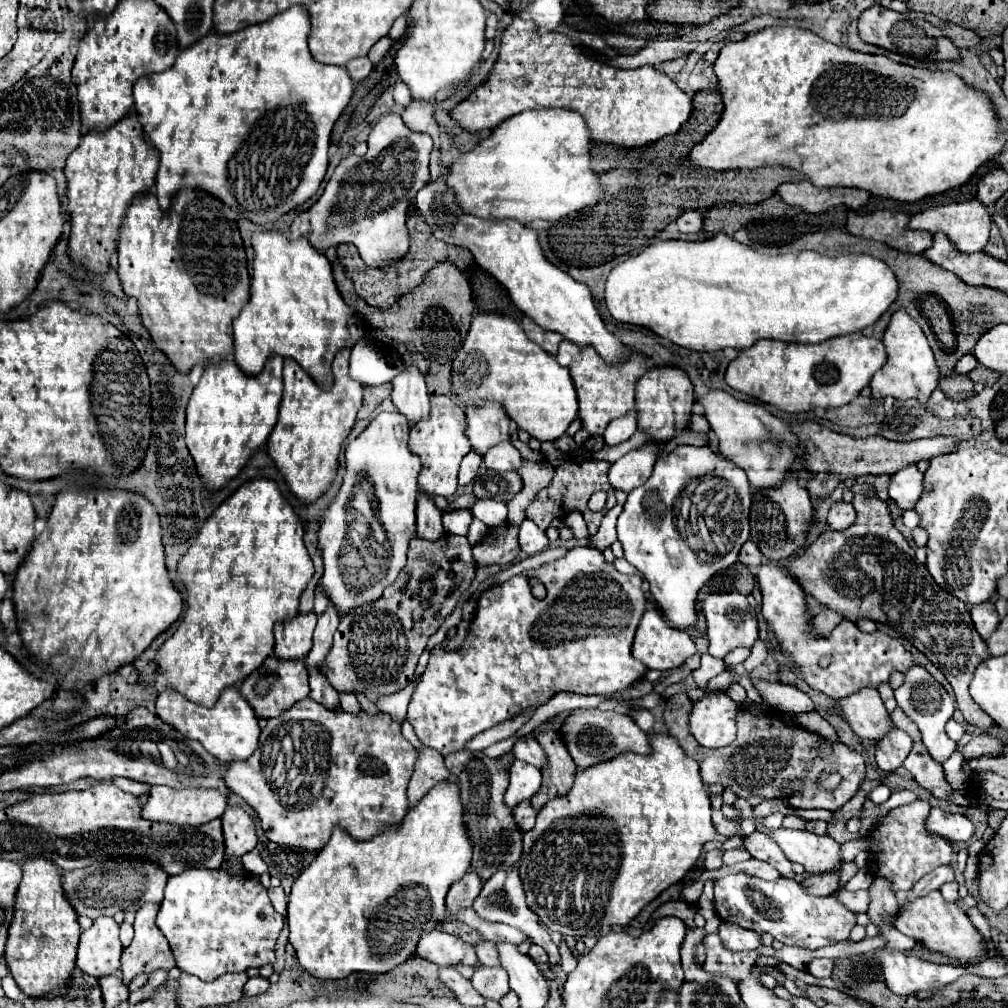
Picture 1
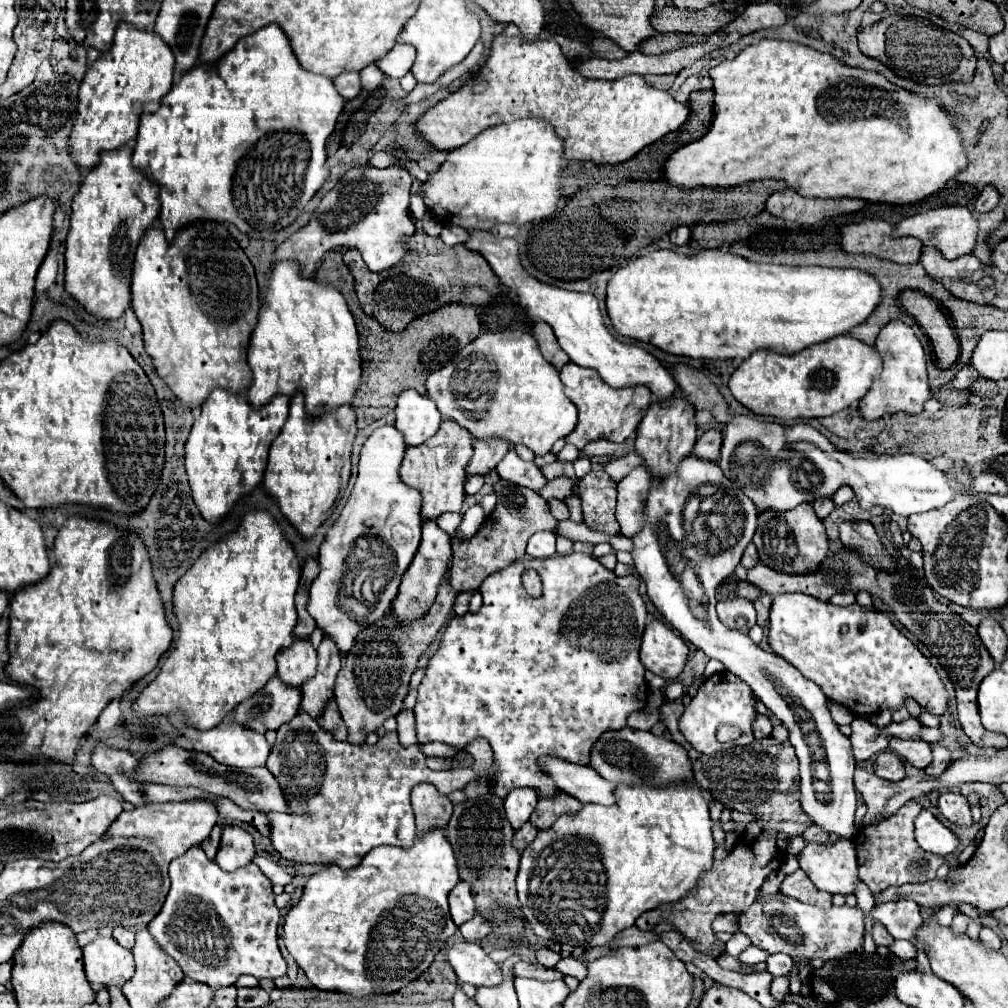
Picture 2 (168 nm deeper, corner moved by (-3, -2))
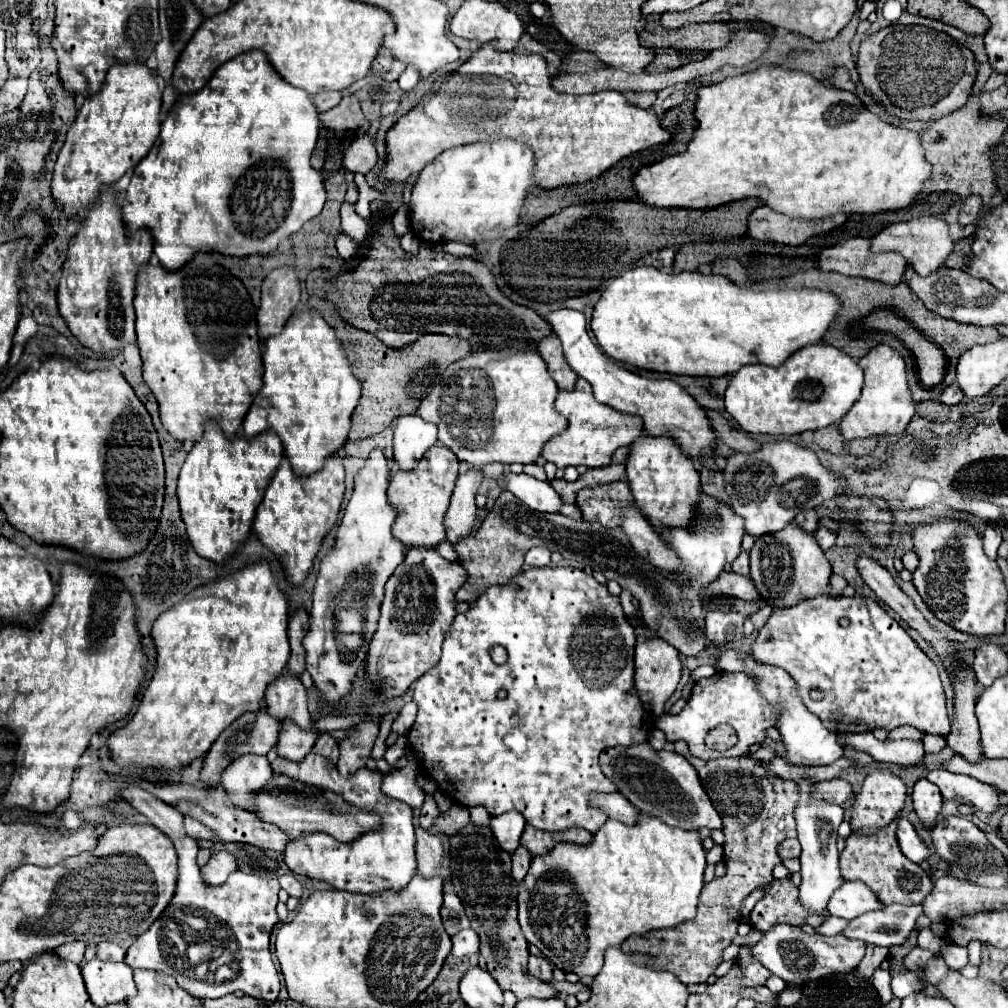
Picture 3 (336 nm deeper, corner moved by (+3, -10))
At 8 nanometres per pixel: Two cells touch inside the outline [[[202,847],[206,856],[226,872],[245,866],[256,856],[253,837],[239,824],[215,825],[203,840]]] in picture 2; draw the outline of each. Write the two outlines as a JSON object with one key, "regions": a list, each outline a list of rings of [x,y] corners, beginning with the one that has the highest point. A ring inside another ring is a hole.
{"regions":[[[[215,825],[211,830],[211,833],[203,840],[202,847],[209,859],[214,860],[217,855],[217,851],[220,846],[220,840],[222,836],[222,826]]],[[[239,824],[222,826],[220,846],[215,856],[222,870],[232,872],[248,862],[252,862],[256,856],[253,837]]]]}

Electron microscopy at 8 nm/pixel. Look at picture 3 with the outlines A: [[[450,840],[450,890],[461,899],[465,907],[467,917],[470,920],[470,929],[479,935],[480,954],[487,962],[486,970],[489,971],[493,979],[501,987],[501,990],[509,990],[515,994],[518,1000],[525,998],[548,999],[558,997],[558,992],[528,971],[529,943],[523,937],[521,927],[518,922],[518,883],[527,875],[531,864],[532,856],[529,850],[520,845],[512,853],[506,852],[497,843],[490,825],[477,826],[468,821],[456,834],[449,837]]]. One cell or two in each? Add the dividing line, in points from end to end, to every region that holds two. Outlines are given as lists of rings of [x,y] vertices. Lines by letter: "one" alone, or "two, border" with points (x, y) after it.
A: two, border (512, 853), (510, 855), (511, 875), (517, 883)

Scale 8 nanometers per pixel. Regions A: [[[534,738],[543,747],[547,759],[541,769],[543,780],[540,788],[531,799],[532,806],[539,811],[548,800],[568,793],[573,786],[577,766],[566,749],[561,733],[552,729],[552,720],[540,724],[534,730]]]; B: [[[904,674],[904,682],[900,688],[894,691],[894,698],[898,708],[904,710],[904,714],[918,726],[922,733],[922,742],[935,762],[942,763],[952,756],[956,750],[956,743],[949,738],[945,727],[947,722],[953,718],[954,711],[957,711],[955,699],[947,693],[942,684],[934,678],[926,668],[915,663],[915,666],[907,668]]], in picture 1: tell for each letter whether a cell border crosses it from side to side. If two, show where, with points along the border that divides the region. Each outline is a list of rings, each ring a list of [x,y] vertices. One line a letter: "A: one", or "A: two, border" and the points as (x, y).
A: one
B: one

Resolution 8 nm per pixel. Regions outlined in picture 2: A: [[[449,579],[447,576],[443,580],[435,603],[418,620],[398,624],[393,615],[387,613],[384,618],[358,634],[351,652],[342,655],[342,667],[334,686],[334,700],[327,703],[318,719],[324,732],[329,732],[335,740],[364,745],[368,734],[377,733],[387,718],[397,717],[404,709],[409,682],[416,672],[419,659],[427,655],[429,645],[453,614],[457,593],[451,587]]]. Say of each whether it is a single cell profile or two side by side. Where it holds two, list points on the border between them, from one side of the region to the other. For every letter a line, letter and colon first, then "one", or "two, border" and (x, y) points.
A: two, border (334, 700), (346, 728), (346, 740)

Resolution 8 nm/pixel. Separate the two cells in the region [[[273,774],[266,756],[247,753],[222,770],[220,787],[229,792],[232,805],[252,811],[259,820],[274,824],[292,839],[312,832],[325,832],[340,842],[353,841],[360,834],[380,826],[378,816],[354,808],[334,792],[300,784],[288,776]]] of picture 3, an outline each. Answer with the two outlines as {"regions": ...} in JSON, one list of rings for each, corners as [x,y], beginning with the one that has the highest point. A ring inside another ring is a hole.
{"regions":[[[[247,753],[222,770],[220,787],[229,792],[232,805],[252,811],[252,795],[266,788],[273,774],[266,756]]],[[[272,776],[266,788],[252,795],[255,814],[259,820],[274,824],[292,839],[312,832],[325,832],[340,842],[353,841],[362,833],[380,826],[378,816],[347,804],[339,795],[313,786],[300,784],[288,776]]]]}

